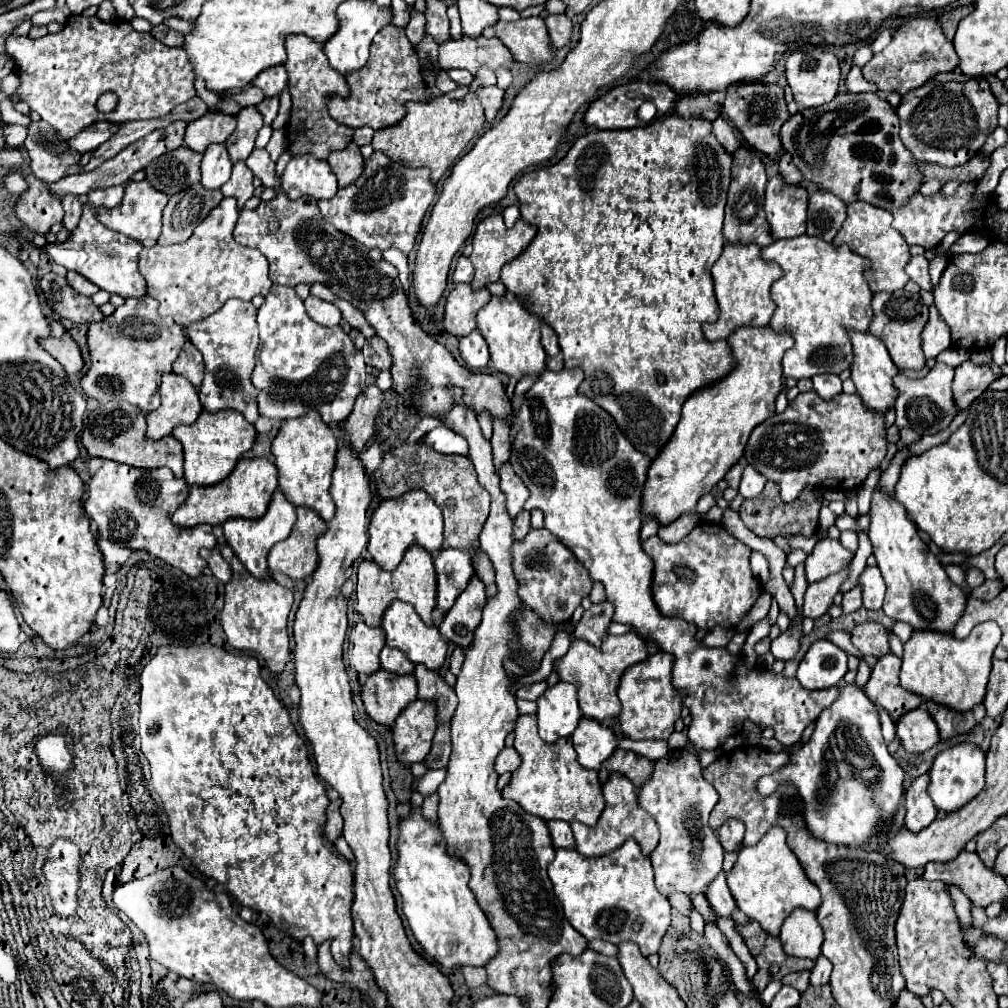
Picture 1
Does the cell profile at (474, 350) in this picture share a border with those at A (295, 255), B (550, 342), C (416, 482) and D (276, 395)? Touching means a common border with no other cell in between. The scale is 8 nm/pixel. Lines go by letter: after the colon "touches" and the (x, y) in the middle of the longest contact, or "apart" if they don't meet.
A: touches (474, 370)
B: apart
C: apart
D: apart

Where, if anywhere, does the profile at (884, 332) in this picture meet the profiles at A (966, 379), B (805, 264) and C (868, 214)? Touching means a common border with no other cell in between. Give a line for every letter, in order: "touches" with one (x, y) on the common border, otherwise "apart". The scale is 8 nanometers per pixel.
A: apart
B: touches (872, 311)
C: touches (887, 291)

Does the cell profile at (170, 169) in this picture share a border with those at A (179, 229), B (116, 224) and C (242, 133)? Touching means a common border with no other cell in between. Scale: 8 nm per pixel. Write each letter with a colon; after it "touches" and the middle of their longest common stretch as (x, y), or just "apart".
A: touches (184, 189)
B: touches (156, 188)
C: apart

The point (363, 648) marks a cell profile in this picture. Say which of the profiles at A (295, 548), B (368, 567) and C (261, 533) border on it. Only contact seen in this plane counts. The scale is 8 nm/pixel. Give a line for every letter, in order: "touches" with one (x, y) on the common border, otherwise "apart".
A: apart
B: touches (369, 625)
C: apart

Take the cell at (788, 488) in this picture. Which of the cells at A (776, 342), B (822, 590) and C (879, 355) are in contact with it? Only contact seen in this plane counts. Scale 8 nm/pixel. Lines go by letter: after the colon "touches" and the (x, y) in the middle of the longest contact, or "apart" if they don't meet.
A: touches (752, 432)
B: apart
C: touches (866, 406)

